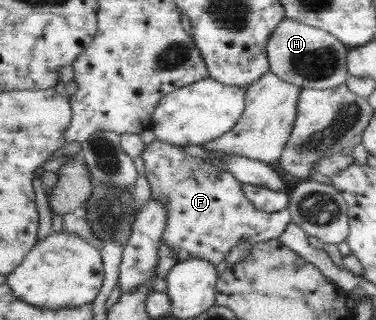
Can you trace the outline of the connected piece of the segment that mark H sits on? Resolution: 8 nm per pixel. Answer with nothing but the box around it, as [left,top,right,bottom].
[267,18,349,90]

